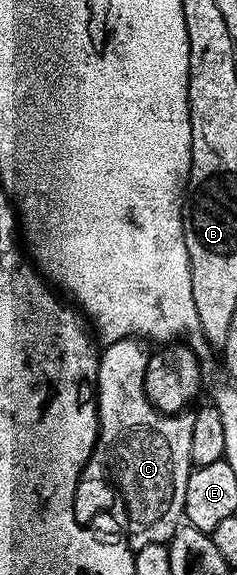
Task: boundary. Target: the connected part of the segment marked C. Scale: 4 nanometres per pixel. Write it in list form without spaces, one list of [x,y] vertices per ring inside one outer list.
[[[132,337],[122,339],[116,343],[108,343],[99,351],[99,368],[97,369],[97,402],[99,405],[99,439],[95,442],[93,453],[89,461],[83,467],[83,472],[79,475],[79,484],[75,490],[75,517],[80,521],[91,521],[94,515],[99,515],[102,511],[112,511],[117,522],[123,526],[122,534],[128,547],[138,549],[145,545],[157,545],[158,543],[170,544],[171,538],[175,536],[175,530],[180,527],[184,518],[183,506],[185,505],[185,485],[189,485],[189,477],[193,470],[191,458],[189,457],[189,437],[193,437],[193,414],[182,413],[175,415],[165,415],[157,411],[150,403],[146,395],[146,371],[149,360],[149,352],[140,340]]]

